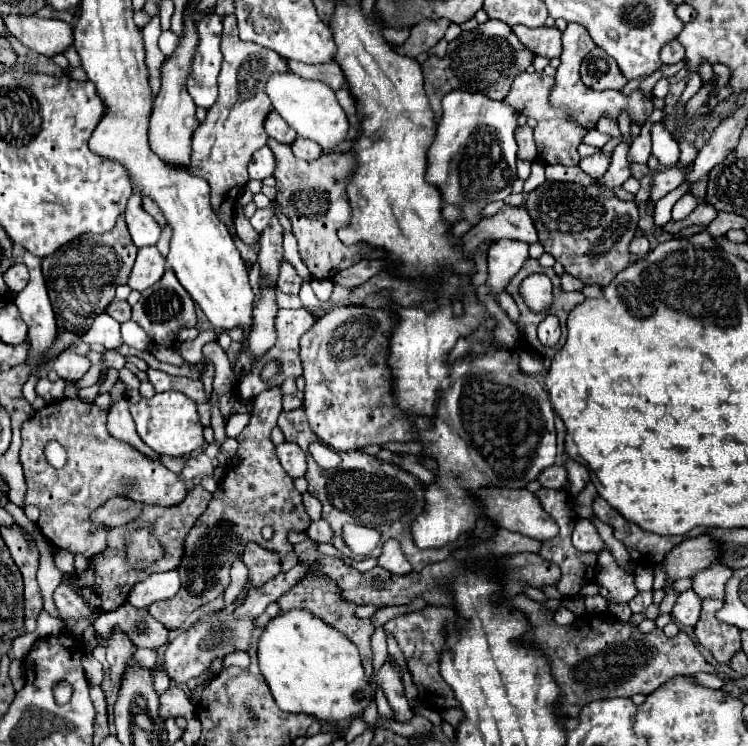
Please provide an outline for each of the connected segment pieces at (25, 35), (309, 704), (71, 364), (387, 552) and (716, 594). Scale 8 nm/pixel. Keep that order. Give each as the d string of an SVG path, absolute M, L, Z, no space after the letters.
M6 16L6 28L16 36L24 46L52 58L56 54L64 54L74 38L72 26L62 20L44 20L38 16Z
M290 610L270 620L258 644L258 664L282 712L338 722L362 716L376 698L360 664L358 648L310 612Z
M72 348L62 352L60 356L56 356L50 364L60 378L68 378L68 380L80 380L88 368L90 368L90 360L88 356L80 356L76 354Z
M386 540L386 544L382 546L382 554L378 558L378 566L394 572L394 574L406 574L412 570L410 562L406 560L398 540Z
M712 564L706 572L698 572L694 576L694 592L702 598L724 598L726 580L730 580L732 570L724 568L724 564Z

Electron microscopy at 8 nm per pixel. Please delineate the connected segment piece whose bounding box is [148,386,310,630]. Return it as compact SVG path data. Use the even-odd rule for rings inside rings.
M280 386L268 388L260 392L252 404L252 420L240 432L238 442L240 448L236 456L228 464L228 480L222 480L206 508L206 512L198 518L194 528L186 538L186 552L180 562L180 578L182 588L176 596L168 600L158 600L150 604L150 614L164 624L168 630L176 630L182 622L200 606L224 594L230 584L230 566L236 558L242 556L246 542L256 542L266 550L272 550L280 556L282 572L286 574L292 566L296 566L298 556L294 554L294 546L288 542L286 534L290 530L306 532L310 526L310 516L304 510L302 494L294 488L292 478L284 472L276 458L276 448L270 440L270 432L276 426L278 414L282 412L282 390ZM272 526L276 530L272 540L262 538L262 528Z

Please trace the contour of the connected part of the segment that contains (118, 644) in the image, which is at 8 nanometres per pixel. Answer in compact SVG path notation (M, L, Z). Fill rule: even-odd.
M114 632L114 636L110 636L110 640L108 640L108 654L106 654L106 658L108 658L108 664L110 664L112 682L116 686L120 686L126 662L128 662L128 658L132 654L134 654L134 644L126 636L126 632Z

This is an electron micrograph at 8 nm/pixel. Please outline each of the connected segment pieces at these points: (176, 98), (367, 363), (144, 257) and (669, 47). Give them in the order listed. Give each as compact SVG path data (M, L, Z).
M184 18L184 32L186 34L180 38L176 52L172 56L168 56L162 66L162 88L154 100L154 110L152 110L150 128L148 128L148 140L150 140L150 148L154 148L154 152L158 152L158 156L162 156L162 160L166 160L166 164L178 164L182 168L188 168L190 166L190 140L192 140L196 126L200 124L194 116L196 104L190 98L190 94L186 92L186 80L190 76L192 58L194 58L194 50L198 44L194 20Z
M350 306L332 308L300 340L308 424L336 452L360 450L368 444L410 442L418 436L392 396L390 368L386 364L392 330L390 310Z
M156 246L140 248L136 264L134 264L132 274L128 278L128 286L132 290L144 292L152 284L156 284L164 272L166 272L166 264L164 264L164 258L158 252L158 248Z
M672 40L666 44L666 48L662 48L662 62L664 64L676 64L684 60L684 46L678 40Z

